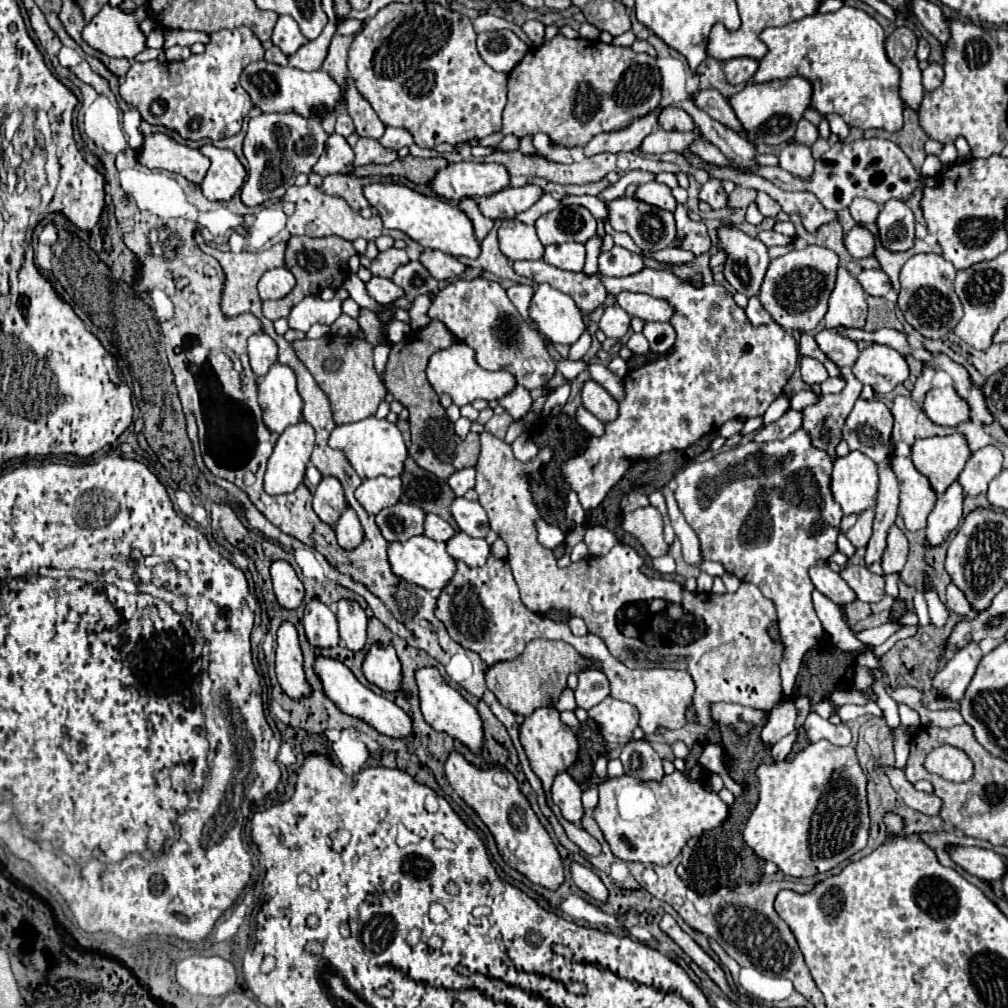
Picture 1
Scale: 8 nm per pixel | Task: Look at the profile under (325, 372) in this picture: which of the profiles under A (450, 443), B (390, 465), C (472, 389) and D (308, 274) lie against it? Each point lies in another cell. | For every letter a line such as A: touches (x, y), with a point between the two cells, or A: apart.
A: touches (383, 383)
B: touches (355, 421)
C: apart
D: apart

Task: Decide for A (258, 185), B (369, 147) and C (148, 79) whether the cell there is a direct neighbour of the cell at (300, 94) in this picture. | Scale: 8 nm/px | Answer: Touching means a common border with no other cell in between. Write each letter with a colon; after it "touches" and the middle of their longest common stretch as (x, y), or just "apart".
A: touches (293, 111)
B: apart
C: touches (241, 85)

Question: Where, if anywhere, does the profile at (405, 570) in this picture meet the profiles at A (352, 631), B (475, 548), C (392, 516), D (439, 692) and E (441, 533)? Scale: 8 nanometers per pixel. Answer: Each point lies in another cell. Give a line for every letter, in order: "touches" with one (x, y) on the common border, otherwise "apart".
A: apart
B: touches (447, 552)
C: touches (407, 539)
D: apart
E: touches (432, 538)

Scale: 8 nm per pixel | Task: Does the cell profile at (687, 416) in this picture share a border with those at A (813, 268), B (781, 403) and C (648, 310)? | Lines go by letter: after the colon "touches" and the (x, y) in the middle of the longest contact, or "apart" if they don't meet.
A: touches (780, 326)
B: touches (771, 403)
C: touches (651, 296)

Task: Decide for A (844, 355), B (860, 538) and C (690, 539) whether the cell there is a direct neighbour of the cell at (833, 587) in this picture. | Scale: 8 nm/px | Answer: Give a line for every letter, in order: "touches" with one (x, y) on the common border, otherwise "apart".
A: apart
B: apart
C: apart

